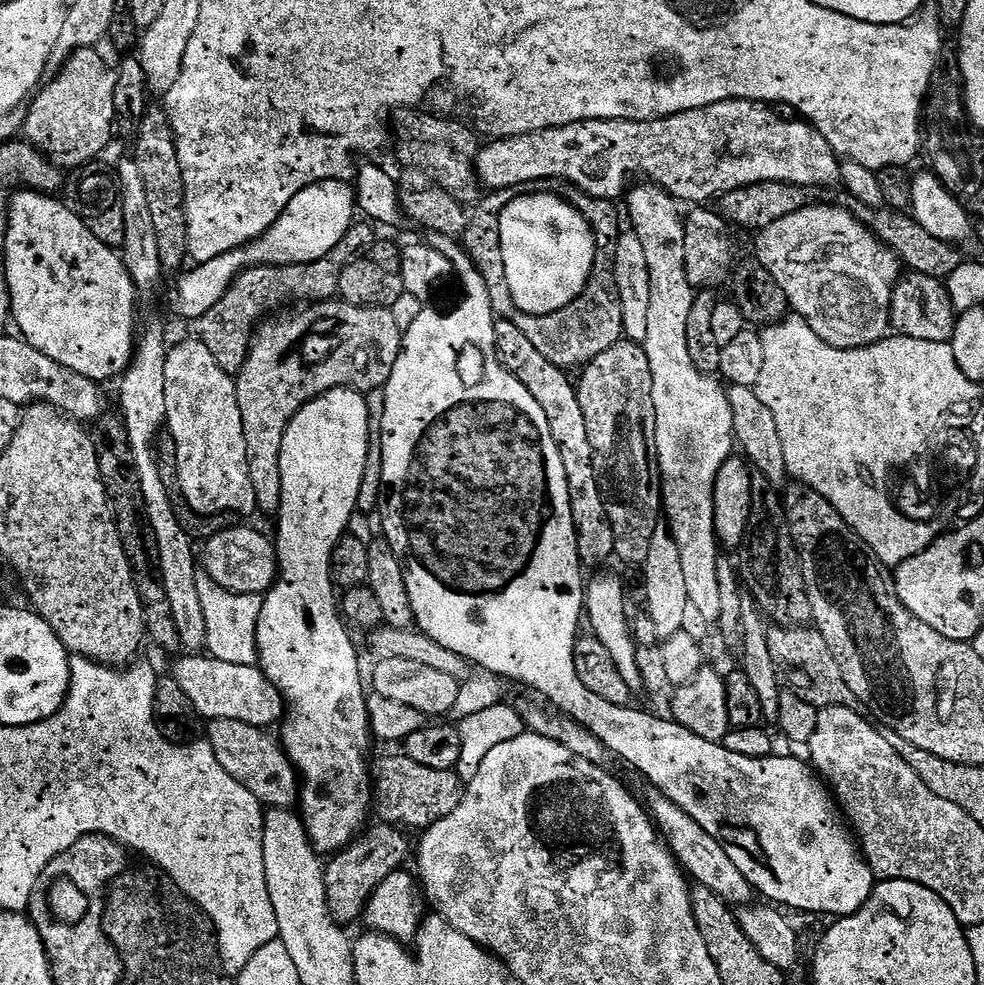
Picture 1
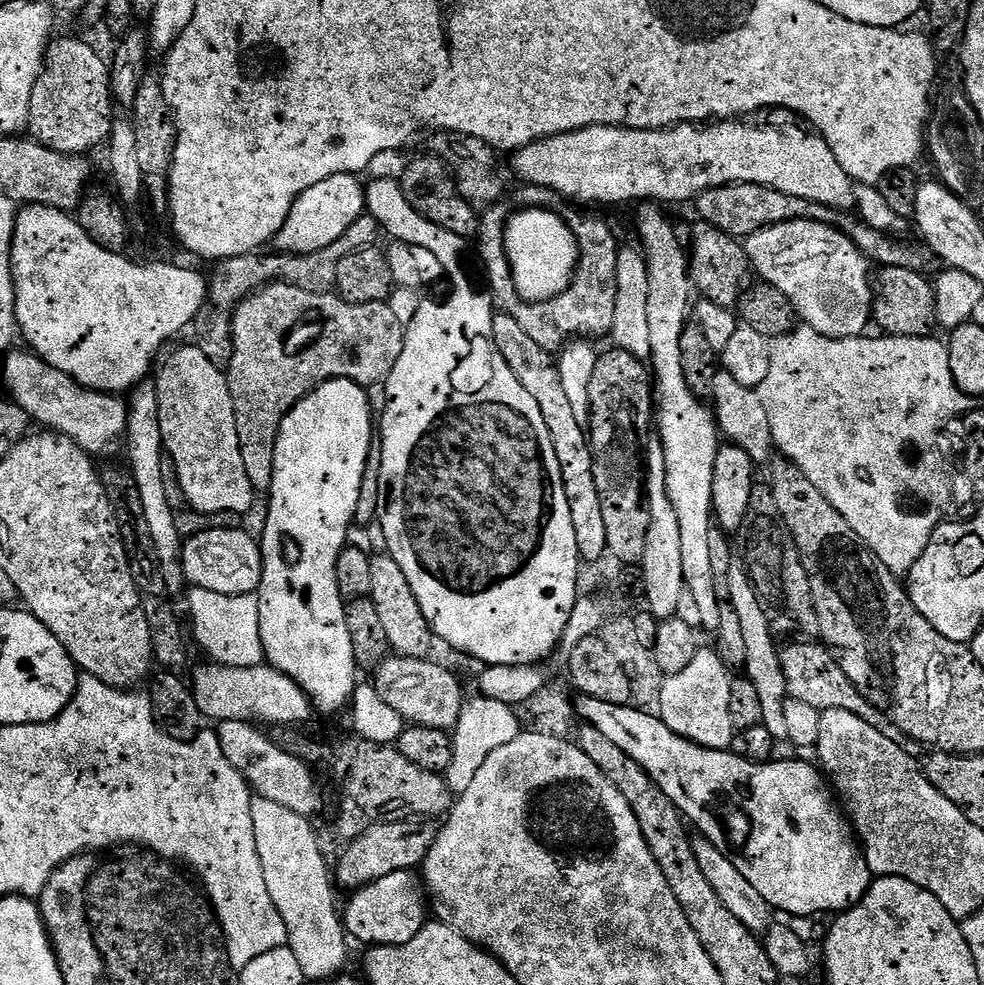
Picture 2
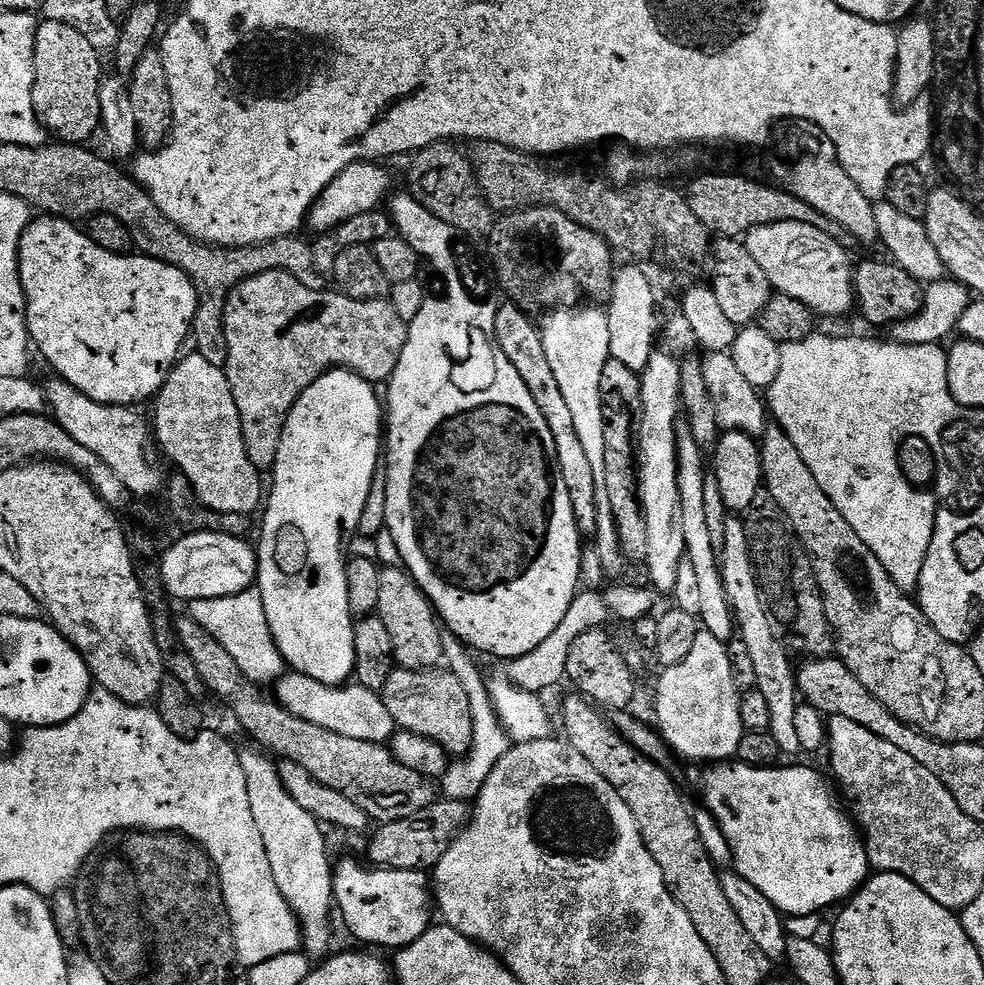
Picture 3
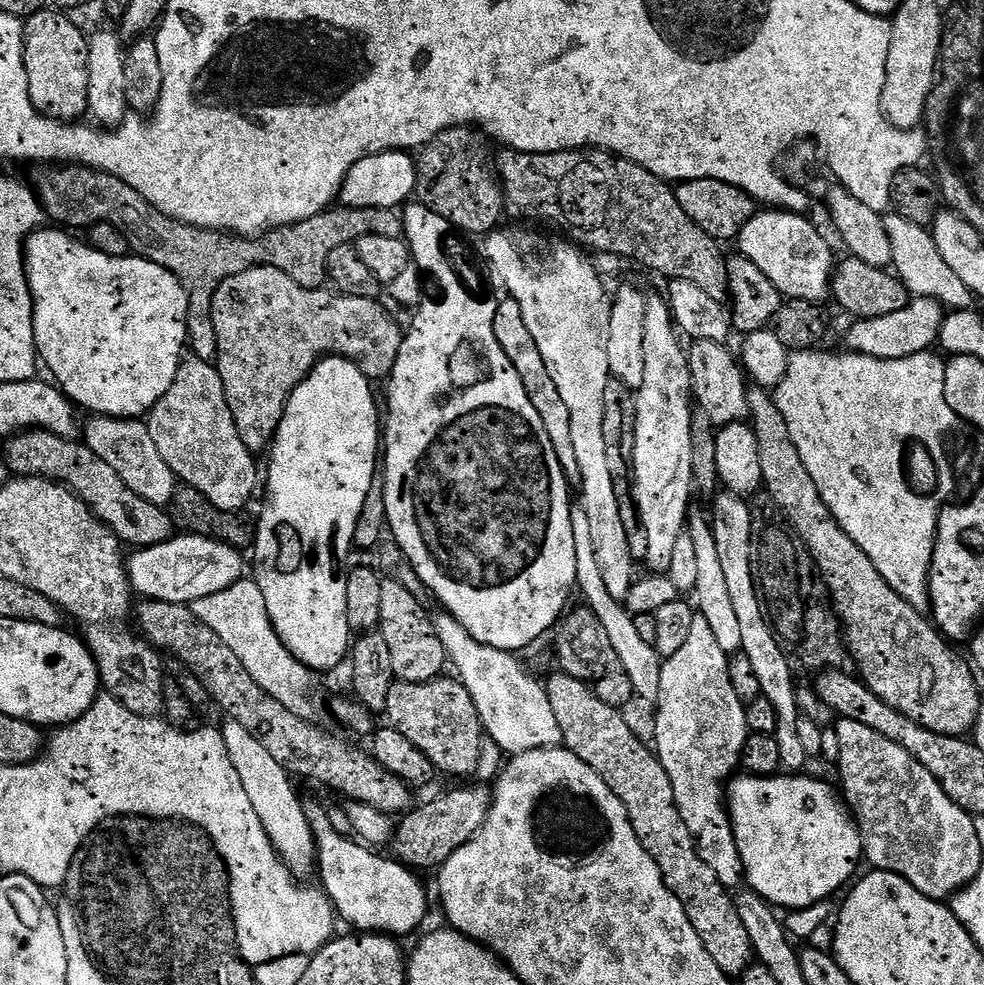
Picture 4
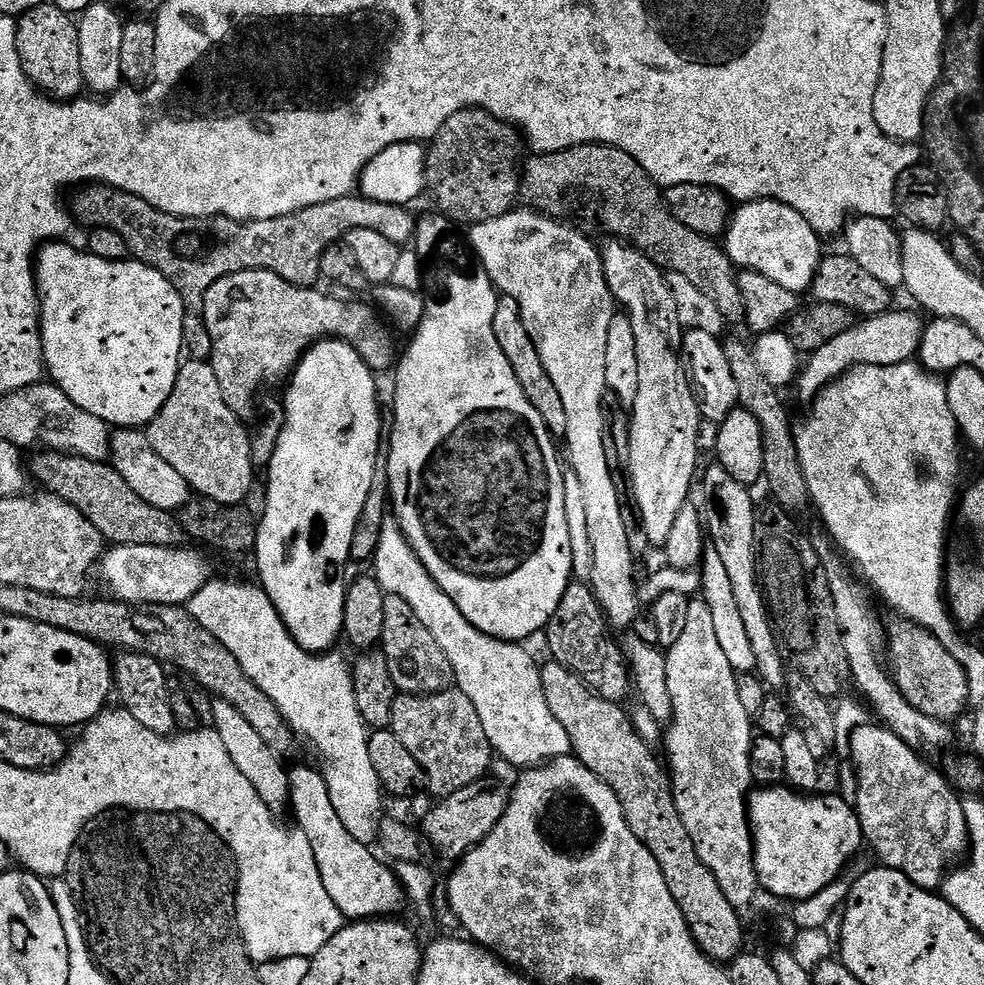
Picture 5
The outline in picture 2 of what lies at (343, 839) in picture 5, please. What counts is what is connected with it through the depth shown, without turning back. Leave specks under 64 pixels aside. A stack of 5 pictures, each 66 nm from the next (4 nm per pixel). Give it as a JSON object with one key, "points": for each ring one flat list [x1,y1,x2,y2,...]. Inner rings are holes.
{"points":[[411,871,386,874,386,878,357,888,349,896,352,897,348,900,348,909,345,907,342,912,344,926,347,935,353,941,361,940,364,946,410,942,414,934,422,931,430,916,425,885,421,877]]}

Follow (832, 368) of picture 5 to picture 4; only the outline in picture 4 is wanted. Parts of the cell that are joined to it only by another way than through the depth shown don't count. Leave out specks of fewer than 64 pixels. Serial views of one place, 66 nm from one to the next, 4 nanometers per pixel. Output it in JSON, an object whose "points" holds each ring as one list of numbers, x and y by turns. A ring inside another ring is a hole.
{"points":[[925,296,915,297,902,310,879,318,855,321,846,336,845,347,851,352,864,353,879,360,893,360,929,351,939,341,945,315,946,310,940,301]]}

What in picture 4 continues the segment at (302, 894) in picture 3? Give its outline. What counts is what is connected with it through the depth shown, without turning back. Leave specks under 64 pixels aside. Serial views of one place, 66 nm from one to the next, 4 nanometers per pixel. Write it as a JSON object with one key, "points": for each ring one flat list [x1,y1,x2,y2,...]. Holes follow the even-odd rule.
{"points":[[225,719,222,731,226,750,230,754,230,762,234,762,234,770,238,770,238,778,242,786,246,786,246,794,254,805,254,814,262,818,262,826,275,846,276,853,284,860,284,865,289,868,293,876,313,875,317,867,316,840,312,837,310,822,304,813,305,801,300,800,296,793,293,777,268,751,256,741,243,726,238,726,236,720]]}

